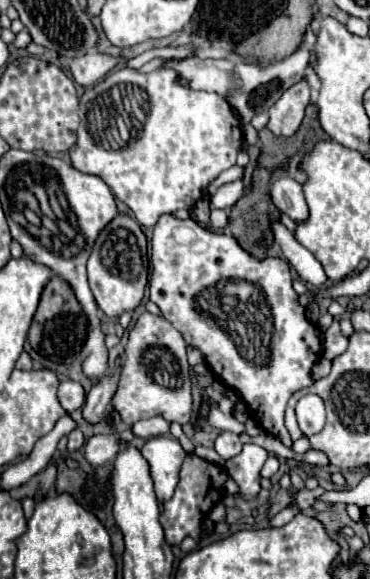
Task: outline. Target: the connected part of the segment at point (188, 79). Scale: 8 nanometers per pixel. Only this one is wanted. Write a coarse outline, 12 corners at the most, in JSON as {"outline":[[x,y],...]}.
{"outline":[[303,46],[271,66],[181,58],[163,68],[191,90],[217,92],[249,124],[299,82]]}

